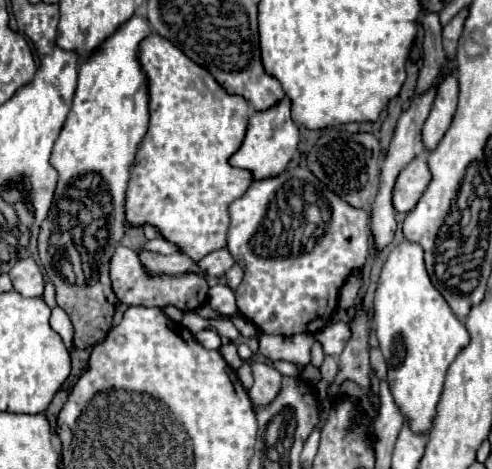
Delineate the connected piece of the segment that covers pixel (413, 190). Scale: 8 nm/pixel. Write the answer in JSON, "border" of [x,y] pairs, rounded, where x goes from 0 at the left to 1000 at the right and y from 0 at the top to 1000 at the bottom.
{"border":[[[850,330],[841,335],[809,373],[801,407],[797,407],[797,433],[805,454],[829,454],[846,441],[850,424],[858,420],[862,403],[870,399],[878,373],[866,352],[866,335]]]}

